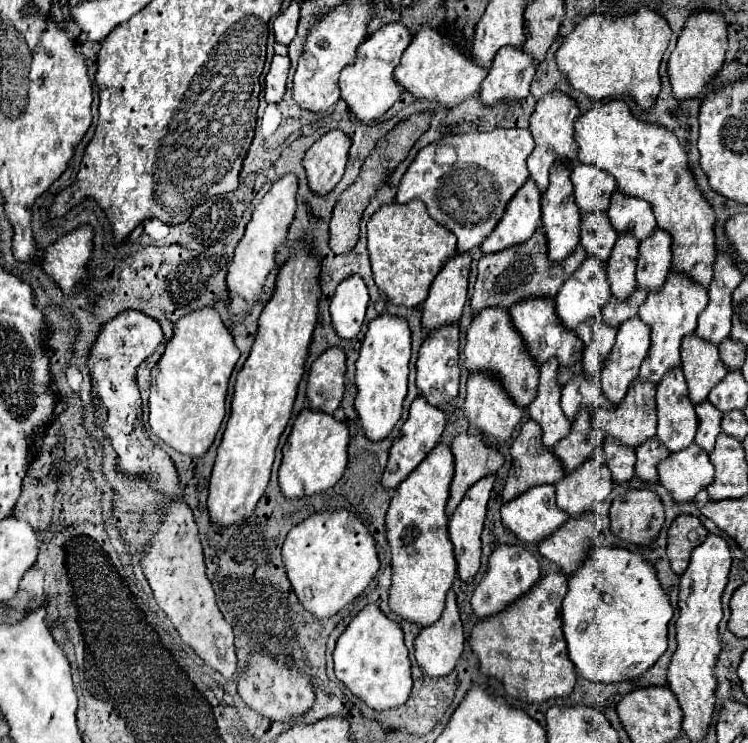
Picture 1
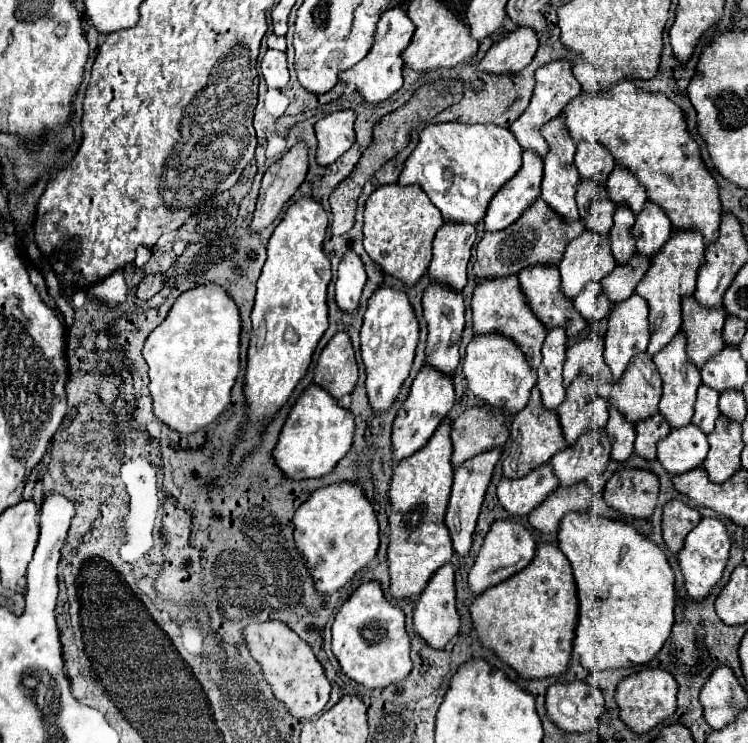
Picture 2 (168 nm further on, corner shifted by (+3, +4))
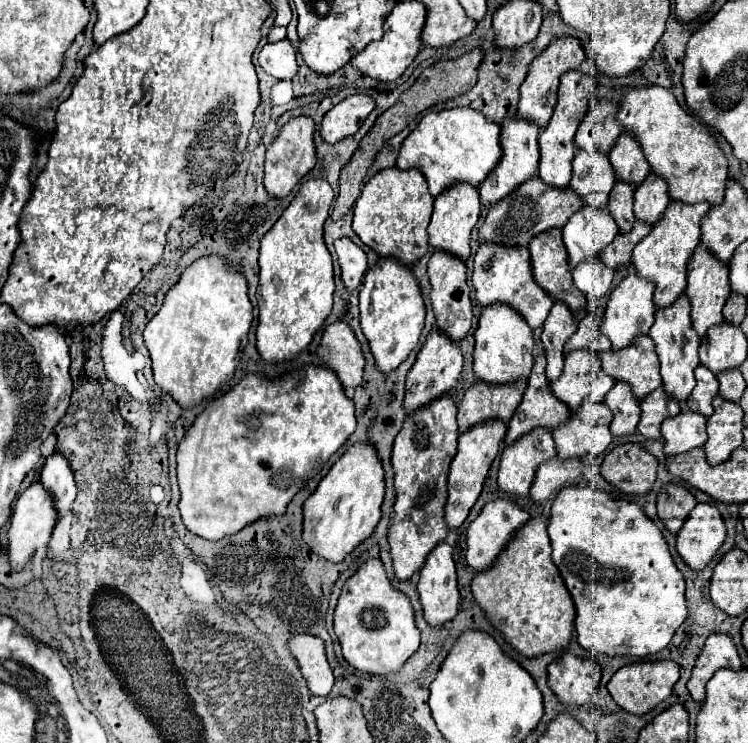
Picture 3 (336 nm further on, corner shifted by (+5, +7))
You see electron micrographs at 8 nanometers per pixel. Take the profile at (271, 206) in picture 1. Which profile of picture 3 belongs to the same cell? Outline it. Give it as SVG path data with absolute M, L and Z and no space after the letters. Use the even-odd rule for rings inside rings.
M295 116L271 140L271 144L267 148L267 162L265 162L265 188L267 188L269 196L275 196L275 198L287 196L295 188L295 184L315 166L313 134L315 134L313 118Z

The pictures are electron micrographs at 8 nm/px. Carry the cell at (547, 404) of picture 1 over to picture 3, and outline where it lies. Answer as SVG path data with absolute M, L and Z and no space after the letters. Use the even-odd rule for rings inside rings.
M555 302L543 324L543 334L541 334L541 342L545 346L545 356L547 356L549 382L559 378L563 370L563 346L575 330L577 330L575 314L569 310L569 306Z

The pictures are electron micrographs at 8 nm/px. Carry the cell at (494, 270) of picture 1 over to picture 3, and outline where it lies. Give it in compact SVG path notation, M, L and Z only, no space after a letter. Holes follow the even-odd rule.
M533 176L531 182L521 182L509 198L503 198L501 202L495 202L489 208L489 214L479 228L479 240L481 242L497 242L505 246L527 246L529 240L549 228L565 226L569 216L579 210L583 204L577 198L577 192L567 186L567 190L557 190L555 186L545 186L541 178Z

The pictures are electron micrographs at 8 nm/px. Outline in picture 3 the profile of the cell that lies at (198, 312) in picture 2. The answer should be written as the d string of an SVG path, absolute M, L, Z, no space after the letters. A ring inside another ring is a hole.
M217 254L201 256L189 268L185 268L179 282L167 290L161 310L147 322L143 338L153 360L155 382L181 406L195 406L203 398L217 396L221 386L227 384L227 380L233 376L233 370L239 362L241 344L247 344L249 328L253 322L253 306L247 296L247 288L249 286L245 276L231 272L225 258Z

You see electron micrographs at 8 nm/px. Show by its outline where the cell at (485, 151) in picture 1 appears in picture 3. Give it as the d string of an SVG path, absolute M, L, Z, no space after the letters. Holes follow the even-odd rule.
M451 108L429 112L421 118L421 122L405 138L399 150L397 168L419 168L429 184L431 196L437 196L455 182L469 182L473 186L479 186L485 176L497 166L499 158L499 126L495 122L489 122L479 110Z

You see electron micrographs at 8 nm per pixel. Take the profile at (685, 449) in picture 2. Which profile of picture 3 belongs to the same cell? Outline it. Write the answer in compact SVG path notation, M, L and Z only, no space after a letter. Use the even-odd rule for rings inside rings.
M681 410L677 416L667 418L661 426L661 434L665 438L665 454L675 456L697 446L705 444L707 418L703 414L695 414L691 410Z

